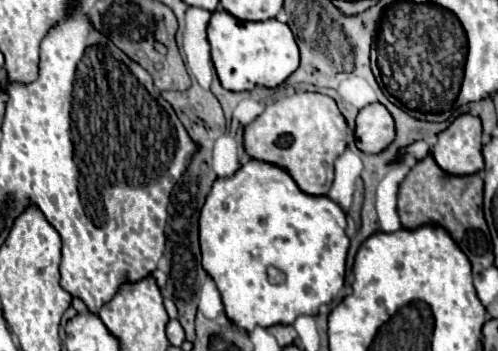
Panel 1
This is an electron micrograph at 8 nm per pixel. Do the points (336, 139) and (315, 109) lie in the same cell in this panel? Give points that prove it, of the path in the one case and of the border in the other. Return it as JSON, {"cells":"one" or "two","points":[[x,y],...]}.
{"cells":"one","points":[[328,124]]}

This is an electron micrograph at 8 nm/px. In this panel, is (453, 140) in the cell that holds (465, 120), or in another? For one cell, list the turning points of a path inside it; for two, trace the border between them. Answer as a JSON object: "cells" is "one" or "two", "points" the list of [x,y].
{"cells":"one","points":[[458,131]]}

